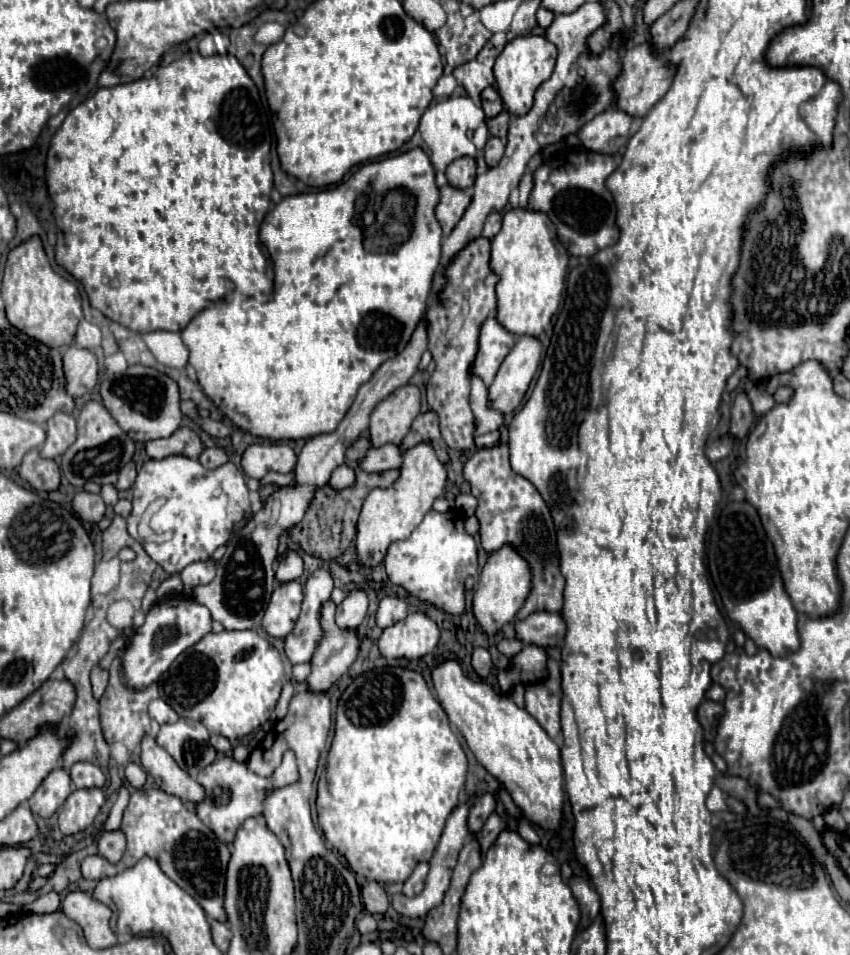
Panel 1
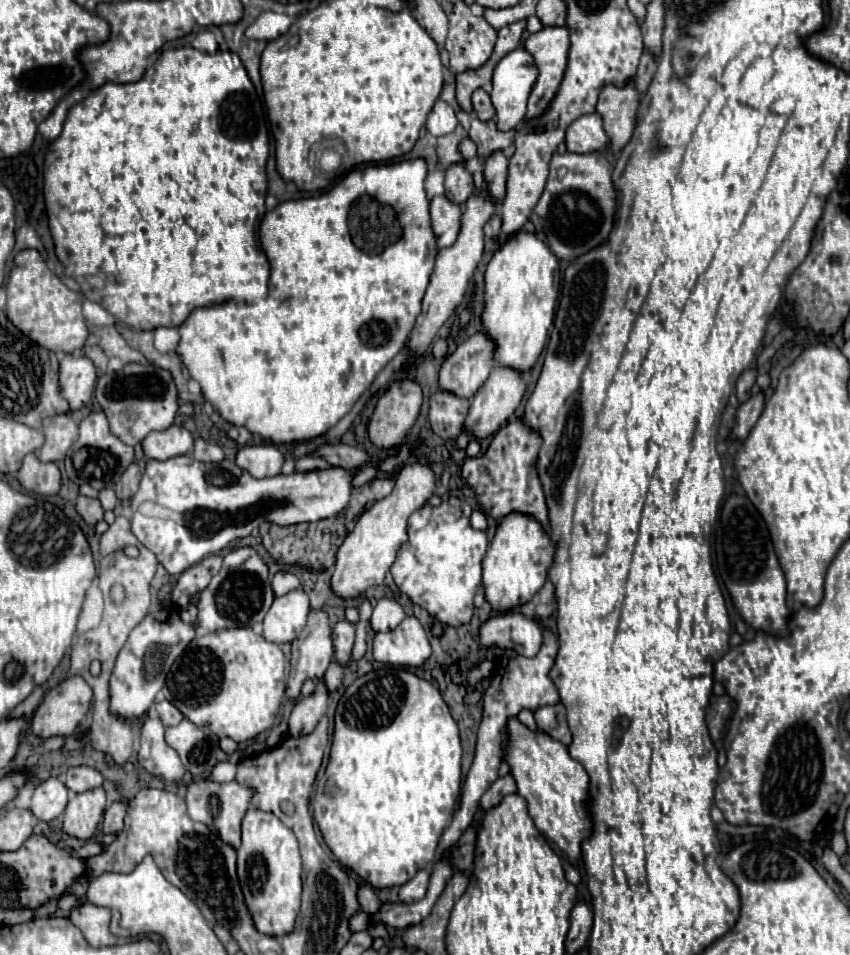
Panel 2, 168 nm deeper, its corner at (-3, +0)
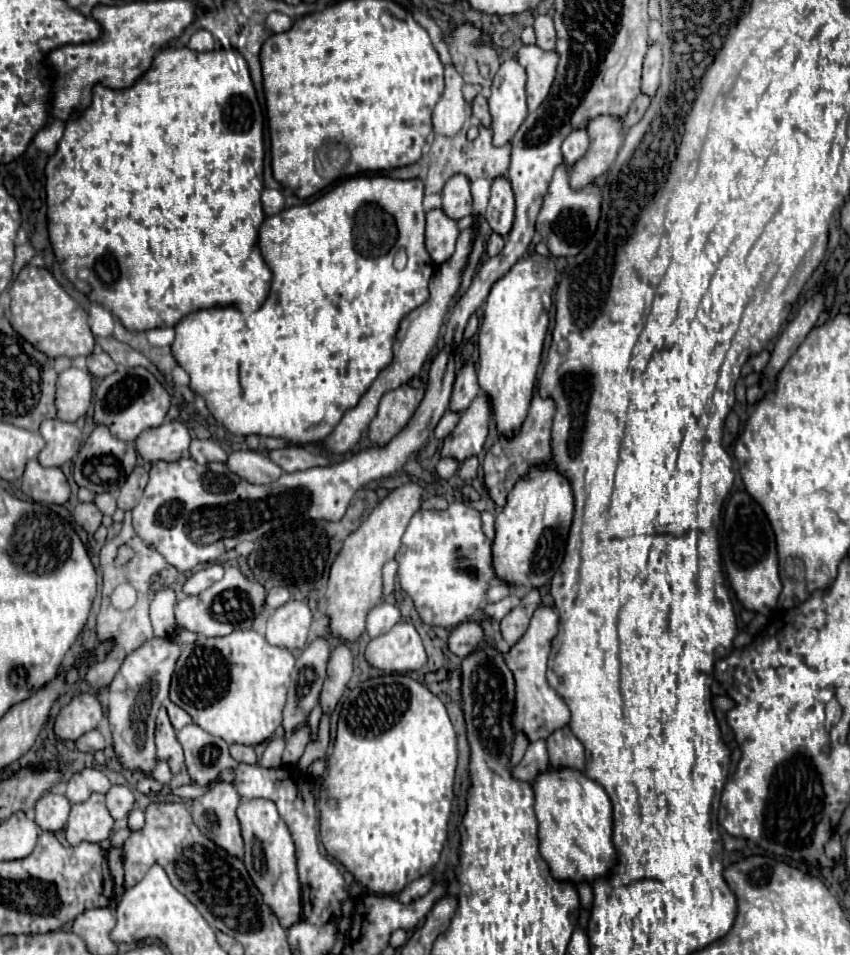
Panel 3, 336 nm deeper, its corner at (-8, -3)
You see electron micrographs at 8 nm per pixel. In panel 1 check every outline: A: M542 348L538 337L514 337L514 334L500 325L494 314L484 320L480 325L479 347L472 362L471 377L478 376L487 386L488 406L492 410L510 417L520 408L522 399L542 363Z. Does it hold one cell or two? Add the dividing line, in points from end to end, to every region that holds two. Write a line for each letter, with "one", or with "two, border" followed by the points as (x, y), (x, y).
A: two, border (517, 337), (501, 361), (489, 387)

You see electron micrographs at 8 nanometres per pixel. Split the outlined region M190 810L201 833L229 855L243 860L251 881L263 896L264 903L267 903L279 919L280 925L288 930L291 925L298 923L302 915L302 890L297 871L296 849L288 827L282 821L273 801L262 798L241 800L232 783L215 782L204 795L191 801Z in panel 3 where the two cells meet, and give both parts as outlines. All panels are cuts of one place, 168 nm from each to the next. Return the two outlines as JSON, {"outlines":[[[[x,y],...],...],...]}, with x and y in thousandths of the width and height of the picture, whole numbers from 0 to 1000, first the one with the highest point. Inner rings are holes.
{"outlines":[[[[253,819],[253,821],[246,823],[246,828],[242,828],[240,832],[225,839],[224,848],[227,860],[236,872],[242,874],[254,886],[264,889],[269,895],[286,901],[288,888],[282,862],[278,857],[278,846],[280,846],[282,839],[284,835],[273,820]]],[[[315,837],[284,838],[278,846],[278,857],[282,862],[288,895],[287,907],[294,915],[311,946],[319,951],[329,969],[336,974],[353,964],[355,958],[355,932],[352,923],[348,889],[339,866],[325,848],[325,843]]]]}

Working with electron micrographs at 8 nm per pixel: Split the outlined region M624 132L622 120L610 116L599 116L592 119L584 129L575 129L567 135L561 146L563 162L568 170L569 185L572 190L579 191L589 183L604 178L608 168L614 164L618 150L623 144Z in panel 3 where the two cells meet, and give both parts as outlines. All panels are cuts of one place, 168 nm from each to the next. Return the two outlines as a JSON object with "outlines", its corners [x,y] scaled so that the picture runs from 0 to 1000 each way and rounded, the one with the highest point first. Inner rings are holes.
{"outlines":[[[[701,123],[692,129],[691,138],[694,153],[687,165],[680,166],[678,171],[666,172],[669,194],[676,200],[691,196],[693,192],[704,191],[704,185],[711,186],[733,151],[731,125]]],[[[691,134],[676,135],[667,141],[660,153],[660,161],[665,172],[678,171],[680,166],[687,165],[687,161],[694,153]]]]}

